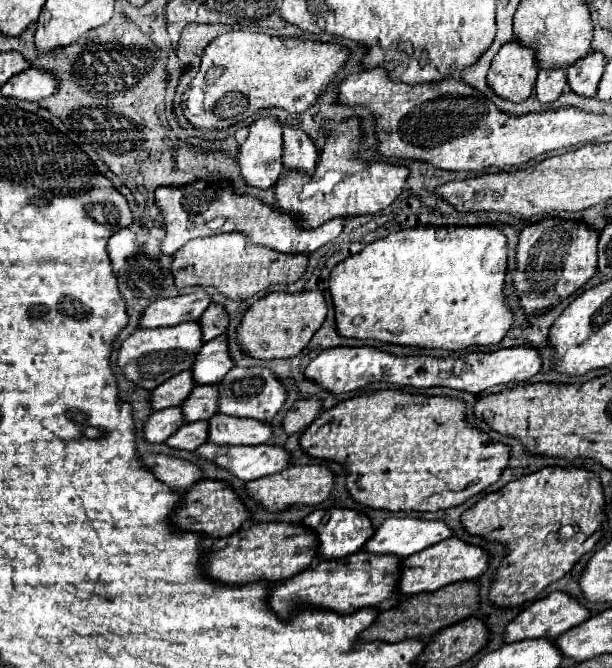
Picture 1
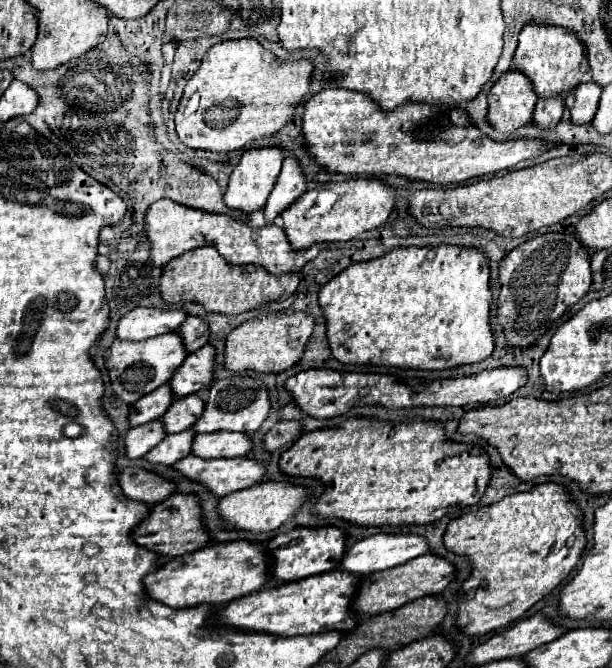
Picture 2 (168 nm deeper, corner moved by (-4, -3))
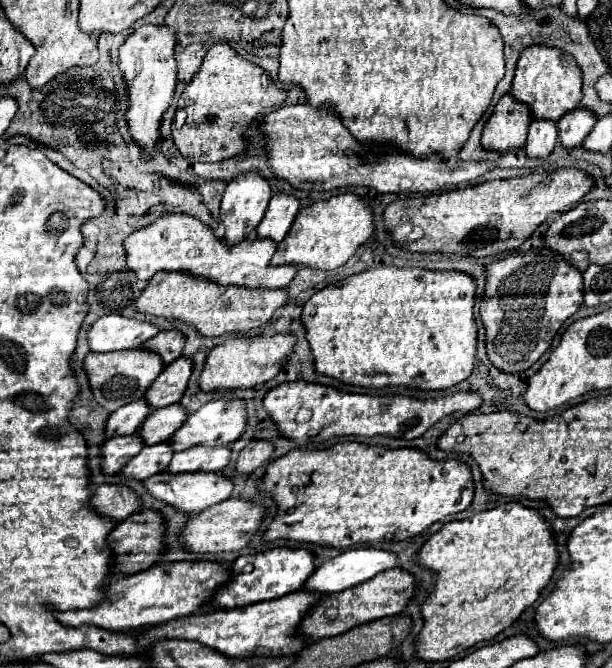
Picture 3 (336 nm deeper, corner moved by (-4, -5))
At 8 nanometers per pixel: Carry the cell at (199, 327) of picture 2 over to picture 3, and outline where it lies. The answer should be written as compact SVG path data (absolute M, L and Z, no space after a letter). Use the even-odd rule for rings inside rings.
M170 329L170 331L160 331L156 337L152 337L152 341L148 341L148 345L142 345L142 347L160 353L162 361L170 365L172 361L182 357L184 343L186 343L184 333L178 329Z

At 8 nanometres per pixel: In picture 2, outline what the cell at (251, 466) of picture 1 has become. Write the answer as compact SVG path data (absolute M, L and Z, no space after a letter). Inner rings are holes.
M188 455L172 465L176 473L182 477L206 485L212 495L218 499L256 485L262 481L264 465L246 457L232 457L232 459L200 459L196 455Z

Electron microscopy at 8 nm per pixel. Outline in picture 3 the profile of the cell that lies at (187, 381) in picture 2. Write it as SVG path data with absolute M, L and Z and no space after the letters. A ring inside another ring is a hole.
M180 357L178 361L172 361L172 365L166 365L164 373L160 373L160 377L152 383L152 389L148 389L146 401L152 403L154 409L178 403L188 387L192 369L192 357Z

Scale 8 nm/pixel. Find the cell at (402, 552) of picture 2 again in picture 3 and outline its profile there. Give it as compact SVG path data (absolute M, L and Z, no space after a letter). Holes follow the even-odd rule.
M358 547L342 551L338 557L322 563L306 581L306 591L338 593L348 587L360 585L380 571L392 569L398 563L398 555L374 547Z

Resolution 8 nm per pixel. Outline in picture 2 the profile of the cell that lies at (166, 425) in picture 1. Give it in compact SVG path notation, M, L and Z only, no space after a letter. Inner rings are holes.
M150 421L140 427L134 427L124 437L124 449L128 459L144 457L152 447L156 447L166 437L162 421Z

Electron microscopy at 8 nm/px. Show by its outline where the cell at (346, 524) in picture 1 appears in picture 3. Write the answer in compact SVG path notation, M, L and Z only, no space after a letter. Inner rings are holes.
M274 547L254 555L250 553L240 555L236 563L232 563L230 569L232 569L232 585L228 585L228 589L224 589L224 593L220 593L216 601L212 601L214 607L234 609L234 607L244 607L250 603L276 599L280 595L298 591L308 581L312 571L316 571L316 565L314 565L314 553L310 549Z

